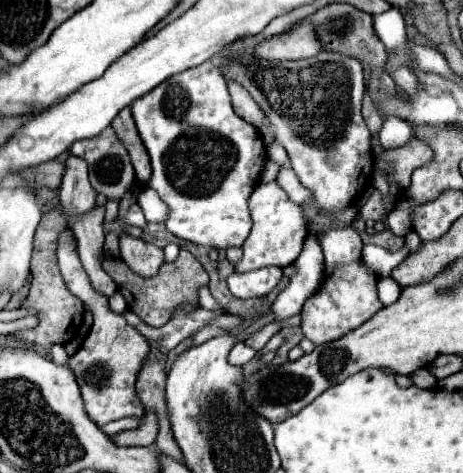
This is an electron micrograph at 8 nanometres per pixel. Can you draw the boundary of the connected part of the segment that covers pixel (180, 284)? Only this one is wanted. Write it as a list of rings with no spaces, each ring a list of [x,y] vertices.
[[[181,249],[179,257],[173,263],[165,263],[161,267],[161,273],[157,273],[155,277],[149,277],[149,279],[137,277],[137,273],[129,271],[129,267],[121,259],[107,259],[105,257],[103,267],[117,281],[117,289],[125,295],[129,309],[151,327],[161,327],[165,321],[169,321],[173,309],[179,307],[181,303],[185,303],[185,301],[197,303],[199,287],[209,283],[207,271],[187,249]]]

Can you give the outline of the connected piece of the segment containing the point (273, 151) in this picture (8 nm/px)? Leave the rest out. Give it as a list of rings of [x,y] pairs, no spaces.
[[[273,143],[273,145],[269,147],[267,155],[269,155],[273,161],[277,161],[281,167],[289,167],[289,165],[291,165],[291,163],[289,163],[289,157],[287,157],[287,151],[285,151],[281,145],[277,145],[277,143]]]

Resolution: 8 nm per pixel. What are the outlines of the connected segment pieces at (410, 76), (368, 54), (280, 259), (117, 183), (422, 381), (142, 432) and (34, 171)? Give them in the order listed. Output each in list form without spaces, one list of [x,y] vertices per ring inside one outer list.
[[[405,67],[397,69],[395,75],[393,75],[393,79],[395,79],[395,83],[401,85],[409,95],[415,95],[417,89],[419,89],[419,81],[417,81],[417,77],[415,77],[415,73],[413,73],[411,69],[405,69]]]
[[[329,3],[321,9],[317,9],[313,15],[305,17],[303,21],[309,21],[313,25],[313,29],[317,31],[317,37],[323,45],[325,51],[335,51],[341,55],[351,55],[355,59],[361,61],[361,65],[371,73],[381,77],[381,73],[385,73],[385,45],[381,43],[381,39],[377,39],[375,31],[373,31],[373,17],[349,3]]]
[[[271,181],[271,183],[263,183],[255,187],[255,191],[249,197],[249,211],[253,219],[253,229],[243,243],[243,257],[235,263],[235,271],[249,273],[249,271],[271,267],[277,263],[281,263],[277,265],[281,269],[291,265],[299,257],[303,249],[303,241],[307,237],[303,207],[293,203],[287,197],[287,193],[279,187],[277,181]]]
[[[111,127],[103,129],[97,137],[91,137],[89,141],[87,139],[77,141],[71,147],[71,155],[77,155],[77,157],[81,157],[89,163],[89,179],[91,179],[93,189],[97,193],[107,195],[107,199],[121,199],[135,179],[135,171],[133,171],[129,153],[127,153],[125,145],[119,141],[119,137],[115,135],[115,131]]]
[[[425,368],[416,370],[414,373],[409,375],[409,377],[411,378],[413,384],[421,389],[433,389],[437,386],[437,380]]]
[[[147,411],[141,419],[141,425],[133,431],[123,431],[113,435],[111,439],[117,445],[153,445],[155,443],[155,435],[157,435],[157,419],[153,411]]]
[[[59,159],[45,161],[37,167],[27,167],[21,171],[21,177],[31,185],[43,185],[43,187],[59,187],[61,177],[65,173],[65,163]]]

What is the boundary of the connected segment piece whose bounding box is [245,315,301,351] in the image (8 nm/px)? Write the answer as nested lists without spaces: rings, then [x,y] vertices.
[[[293,315],[293,317],[285,319],[285,321],[269,323],[267,327],[263,327],[263,329],[261,329],[261,331],[257,331],[255,335],[251,335],[251,337],[245,341],[245,345],[253,347],[255,351],[261,351],[261,349],[267,345],[267,341],[269,341],[277,331],[281,331],[283,327],[289,327],[289,325],[299,325],[299,323],[301,323],[301,315]]]

